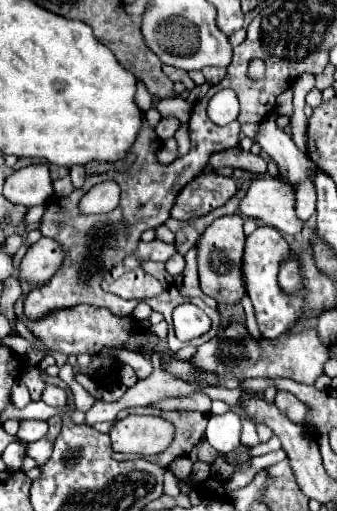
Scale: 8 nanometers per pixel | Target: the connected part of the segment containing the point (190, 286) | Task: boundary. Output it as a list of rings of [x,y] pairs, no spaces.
[[[197,247],[189,249],[187,255],[185,255],[185,259],[187,259],[187,265],[185,265],[185,271],[183,271],[183,283],[181,283],[181,287],[179,287],[181,295],[183,295],[183,297],[199,297],[199,299],[203,299],[209,307],[215,309],[215,307],[217,307],[217,301],[215,301],[213,297],[205,295],[205,293],[201,291],[201,287],[199,287],[199,277],[197,277]]]

